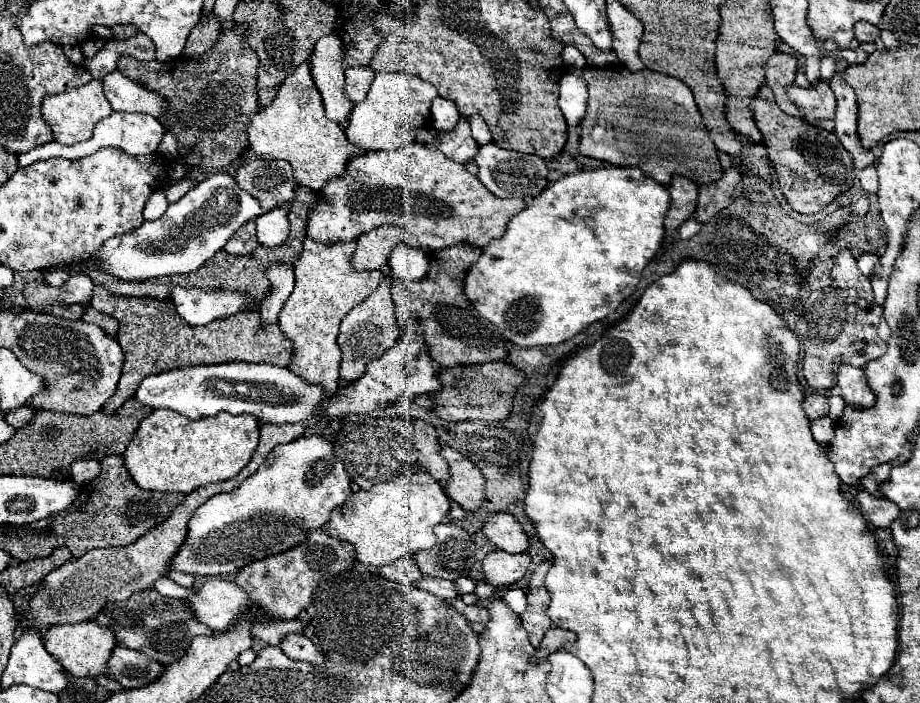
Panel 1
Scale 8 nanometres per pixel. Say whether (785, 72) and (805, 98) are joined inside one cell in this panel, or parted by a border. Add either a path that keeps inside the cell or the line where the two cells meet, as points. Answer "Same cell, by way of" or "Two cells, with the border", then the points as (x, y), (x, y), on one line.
Two cells, with the border (794, 84), (788, 88), (787, 93), (791, 101), (794, 101), (795, 105), (802, 109), (802, 112), (805, 114), (804, 118)

